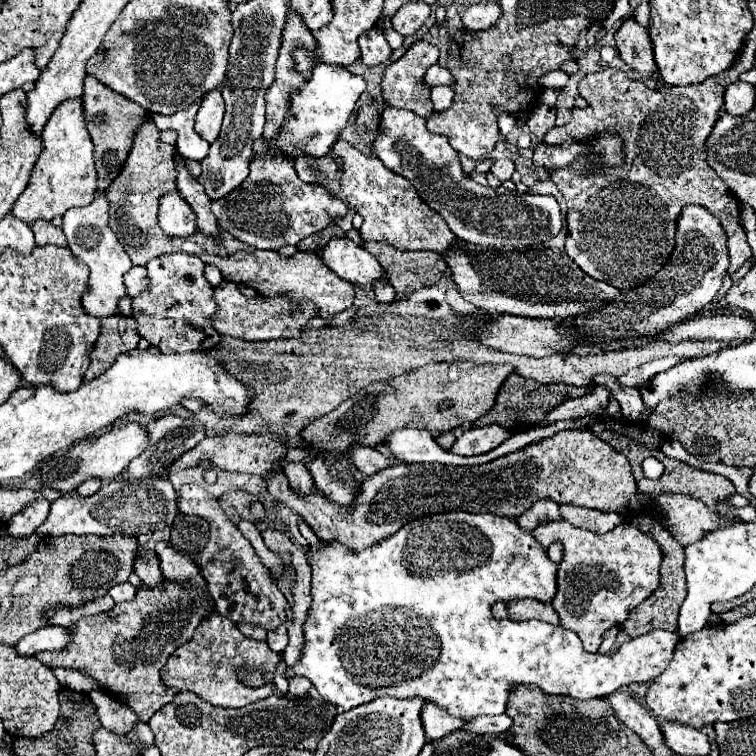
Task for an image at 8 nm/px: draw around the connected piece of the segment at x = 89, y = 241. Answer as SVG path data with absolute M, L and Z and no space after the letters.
M97 196L89 206L71 208L63 215L62 230L67 239L67 246L73 252L73 256L89 266L89 286L83 292L83 310L97 318L103 320L107 316L113 316L119 312L119 300L127 294L125 284L123 284L123 274L133 266L127 252L123 250L123 246L119 244L117 236L113 234L113 230L107 224L107 214L109 204L105 200L105 196Z

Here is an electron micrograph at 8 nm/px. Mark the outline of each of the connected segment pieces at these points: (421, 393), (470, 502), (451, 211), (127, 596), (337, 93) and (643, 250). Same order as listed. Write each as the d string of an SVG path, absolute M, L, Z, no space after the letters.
M467 360L427 364L393 380L363 388L331 414L313 420L303 430L301 442L317 452L345 452L355 444L379 446L383 444L383 436L399 428L419 428L439 436L483 416L495 404L495 396L511 372L509 364L475 366Z
M561 430L551 438L529 444L513 454L497 458L481 466L443 466L443 464L397 464L369 476L361 484L361 494L355 498L355 510L347 512L331 504L321 492L299 496L289 488L287 476L269 478L269 494L297 512L325 544L341 542L353 552L393 536L403 524L419 516L437 512L491 512L495 516L519 518L537 500L553 500L601 512L617 512L623 518L643 514L643 504L637 506L637 488L629 460L611 444L603 442L589 430Z
M387 106L382 112L381 118L381 134L377 136L377 140L373 142L373 152L375 156L395 174L407 178L409 182L413 182L419 198L423 202L429 204L429 208L433 208L437 214L441 214L441 218L449 224L451 232L459 238L465 240L469 244L477 244L477 246L533 246L539 242L545 242L553 236L559 234L559 230L563 228L563 214L561 208L557 204L557 200L553 196L535 196L535 194L521 194L517 190L505 190L503 186L493 190L487 186L481 186L477 182L473 182L469 176L465 176L465 172L461 170L461 162L459 162L459 154L451 148L449 140L445 136L433 134L427 130L427 120L417 116L411 110L399 109Z
M125 582L125 584L113 586L113 588L109 590L109 596L111 596L115 602L127 602L127 600L133 600L133 598L135 598L135 592L137 592L137 588L135 588L133 584Z
M317 64L313 76L301 90L291 92L291 116L287 118L285 130L279 134L279 148L291 156L325 156L331 150L331 144L339 138L345 128L359 94L367 88L367 82L361 76L351 74L343 66Z
M601 70L587 74L579 82L579 94L589 106L585 110L573 108L571 120L551 128L545 142L561 144L565 140L583 140L603 130L619 132L625 138L627 160L621 168L605 168L589 176L583 176L579 164L549 170L569 208L567 256L595 280L609 282L623 292L637 288L669 260L681 208L685 204L699 204L721 218L729 240L729 274L737 272L751 258L751 248L739 222L739 200L709 168L703 144L719 118L723 88L713 88L711 78L693 86L649 90L639 80L629 80L621 70Z

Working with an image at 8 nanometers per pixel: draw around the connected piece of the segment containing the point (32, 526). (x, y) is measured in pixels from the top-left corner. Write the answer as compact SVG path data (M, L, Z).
M37 500L35 504L27 506L7 522L7 532L13 538L27 538L35 534L35 530L47 520L47 516L49 516L49 502Z

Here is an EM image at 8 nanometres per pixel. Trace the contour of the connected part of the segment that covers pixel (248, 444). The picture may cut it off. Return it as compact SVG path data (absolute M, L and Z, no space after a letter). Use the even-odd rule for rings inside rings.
M225 434L225 436L215 436L215 438L205 438L201 444L197 444L193 450L189 450L187 454L183 454L179 460L175 460L175 464L167 470L175 472L179 468L189 468L189 466L197 466L199 460L207 460L217 466L223 468L227 472L249 472L249 474L259 474L259 476L269 476L269 468L273 466L275 460L285 456L285 444L271 438L271 436L239 436L239 434Z

